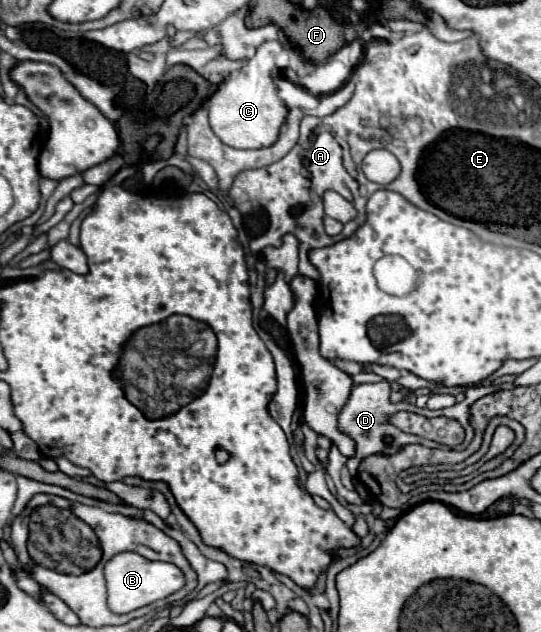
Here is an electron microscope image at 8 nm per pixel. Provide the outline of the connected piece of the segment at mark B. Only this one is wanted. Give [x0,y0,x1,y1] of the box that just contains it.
[106,553,186,613]

